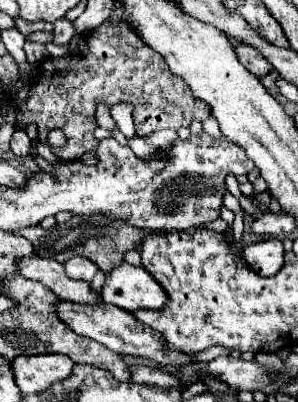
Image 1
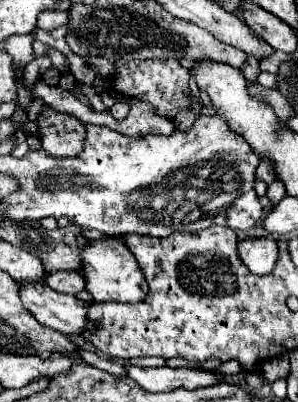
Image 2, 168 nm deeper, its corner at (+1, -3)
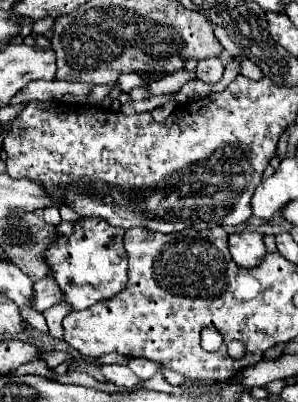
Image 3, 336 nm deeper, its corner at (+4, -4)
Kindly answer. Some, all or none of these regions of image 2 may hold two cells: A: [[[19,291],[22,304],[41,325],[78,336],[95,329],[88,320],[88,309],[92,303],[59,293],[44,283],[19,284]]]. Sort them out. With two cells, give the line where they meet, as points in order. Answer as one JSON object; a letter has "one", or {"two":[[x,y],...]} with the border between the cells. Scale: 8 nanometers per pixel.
{"A":"one"}

